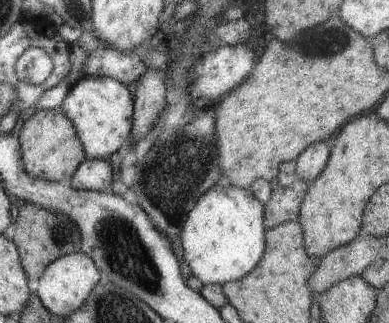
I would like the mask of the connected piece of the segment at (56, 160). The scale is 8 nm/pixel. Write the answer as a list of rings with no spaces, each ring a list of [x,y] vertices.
[[[59,108],[35,111],[24,122],[17,138],[25,171],[33,178],[44,180],[49,185],[56,182],[68,182],[78,166],[86,159],[86,152],[83,150],[73,124]]]

